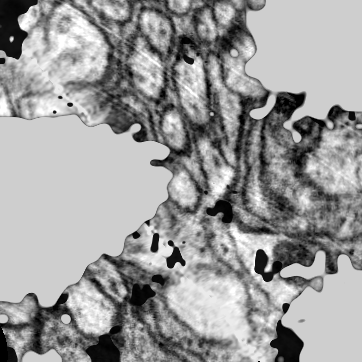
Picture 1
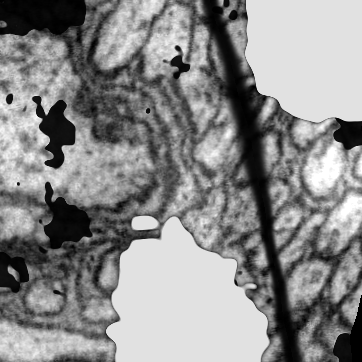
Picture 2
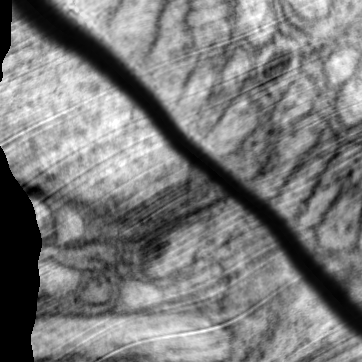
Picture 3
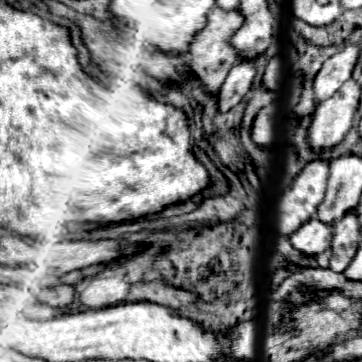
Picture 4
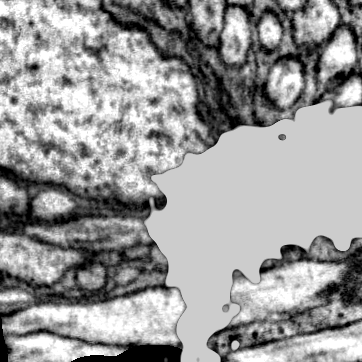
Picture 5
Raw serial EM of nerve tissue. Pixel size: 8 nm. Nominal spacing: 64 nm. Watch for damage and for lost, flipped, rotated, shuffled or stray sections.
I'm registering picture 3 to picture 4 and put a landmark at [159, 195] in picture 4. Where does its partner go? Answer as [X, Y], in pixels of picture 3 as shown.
[169, 184]

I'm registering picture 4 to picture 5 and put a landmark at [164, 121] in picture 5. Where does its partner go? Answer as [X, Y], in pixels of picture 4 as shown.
[167, 153]

